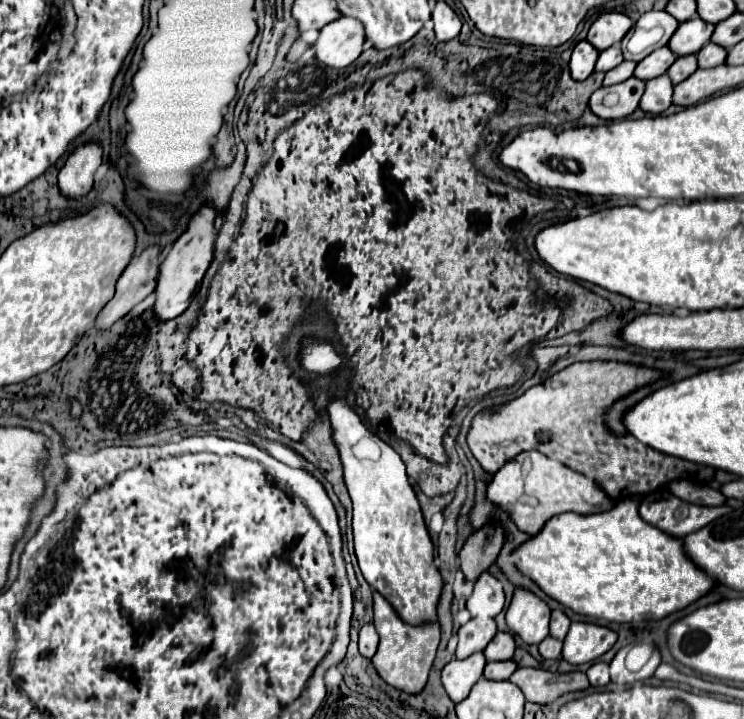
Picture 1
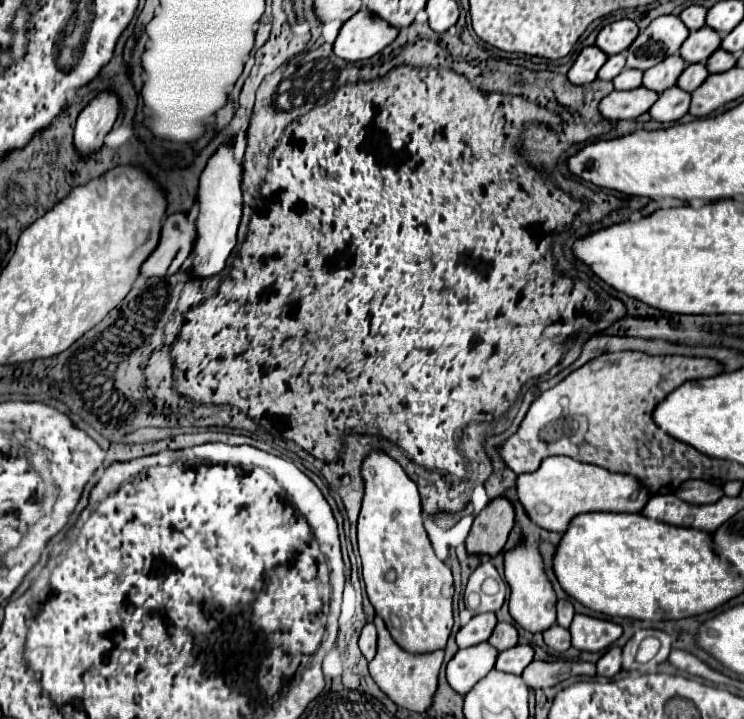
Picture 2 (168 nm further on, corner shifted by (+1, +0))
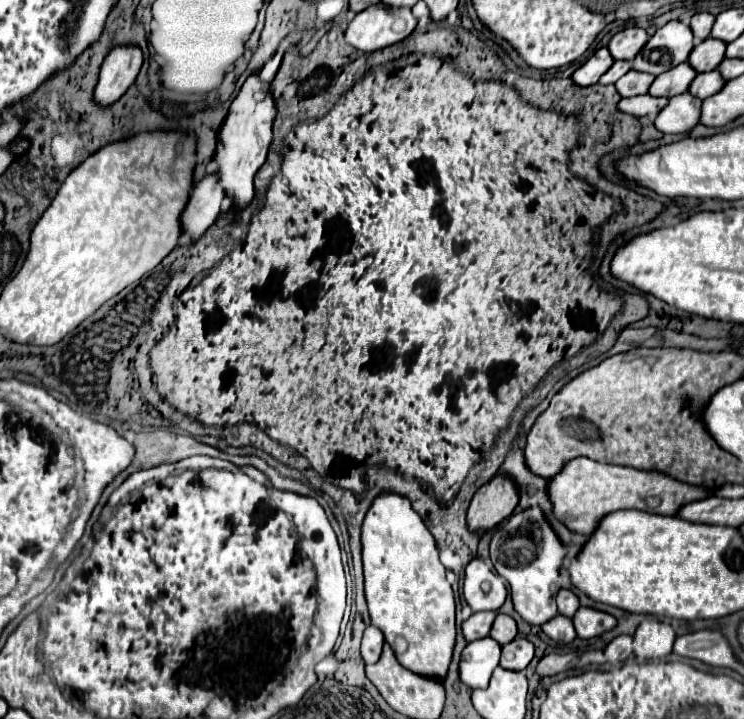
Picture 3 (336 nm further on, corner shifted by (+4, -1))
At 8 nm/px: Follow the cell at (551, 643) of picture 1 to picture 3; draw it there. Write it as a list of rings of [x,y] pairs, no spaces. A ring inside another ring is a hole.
[[[561,614],[555,616],[553,620],[545,622],[545,624],[541,626],[541,630],[543,630],[551,640],[555,640],[555,642],[559,642],[559,644],[569,644],[569,642],[575,640],[573,622],[571,622],[569,618],[561,616]]]

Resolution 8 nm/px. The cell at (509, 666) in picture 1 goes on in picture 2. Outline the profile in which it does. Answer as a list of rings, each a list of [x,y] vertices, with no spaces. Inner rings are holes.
[[[516,645],[516,647],[510,647],[498,655],[496,669],[504,671],[504,673],[522,675],[522,671],[530,665],[532,659],[534,659],[534,647],[532,645]]]

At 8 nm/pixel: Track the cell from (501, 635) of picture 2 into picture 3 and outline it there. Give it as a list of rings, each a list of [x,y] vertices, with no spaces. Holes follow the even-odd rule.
[[[499,614],[493,622],[493,628],[491,628],[491,634],[489,634],[493,640],[497,640],[501,646],[515,640],[517,636],[517,624],[511,616],[505,616],[505,614]]]

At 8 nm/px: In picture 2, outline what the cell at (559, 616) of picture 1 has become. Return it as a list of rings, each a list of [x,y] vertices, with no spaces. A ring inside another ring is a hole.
[[[560,599],[558,601],[558,625],[568,629],[572,623],[572,617],[574,617],[574,605],[568,599]]]

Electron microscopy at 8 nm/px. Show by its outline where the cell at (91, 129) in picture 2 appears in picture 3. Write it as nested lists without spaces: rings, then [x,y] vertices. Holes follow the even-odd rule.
[[[137,46],[113,48],[101,66],[99,82],[95,86],[95,104],[107,108],[117,102],[129,86],[135,82],[139,68],[143,64],[143,54]]]

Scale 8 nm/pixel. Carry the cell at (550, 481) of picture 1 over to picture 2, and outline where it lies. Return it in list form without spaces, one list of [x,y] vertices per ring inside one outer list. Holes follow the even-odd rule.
[[[548,457],[534,473],[518,475],[518,499],[526,507],[530,519],[548,531],[564,533],[570,521],[580,513],[618,511],[640,513],[650,499],[648,487],[632,475],[612,473],[598,465],[580,463],[572,457]]]

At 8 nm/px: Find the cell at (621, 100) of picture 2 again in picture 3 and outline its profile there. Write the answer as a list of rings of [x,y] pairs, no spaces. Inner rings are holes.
[[[641,94],[641,96],[631,96],[631,98],[621,98],[619,112],[631,114],[637,118],[655,116],[665,104],[667,104],[667,98],[655,98],[651,94]]]

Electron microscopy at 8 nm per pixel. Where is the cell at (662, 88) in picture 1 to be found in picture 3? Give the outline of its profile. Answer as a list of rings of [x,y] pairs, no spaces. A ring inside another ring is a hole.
[[[683,92],[669,98],[669,104],[655,118],[655,128],[665,134],[685,134],[699,122],[701,100]]]

